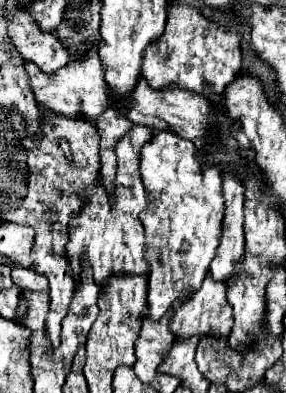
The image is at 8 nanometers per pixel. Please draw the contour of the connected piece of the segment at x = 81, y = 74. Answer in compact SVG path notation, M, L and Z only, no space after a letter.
M93 51L91 57L81 59L81 61L71 61L67 67L63 67L57 75L45 75L39 71L39 67L27 59L23 59L25 73L29 77L35 101L39 107L47 113L55 115L65 115L65 117L75 117L75 115L87 115L87 119L97 119L103 109L107 109L107 103L111 103L111 97L105 89L105 79L103 79L103 67Z

